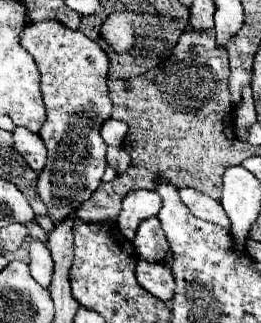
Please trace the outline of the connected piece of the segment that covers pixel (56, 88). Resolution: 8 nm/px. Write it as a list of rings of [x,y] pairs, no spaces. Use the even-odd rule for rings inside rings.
[[[37,21],[27,25],[21,33],[21,45],[37,61],[41,71],[41,93],[47,107],[47,121],[39,135],[49,149],[49,157],[39,175],[37,191],[49,209],[49,219],[59,223],[101,185],[107,167],[107,143],[101,139],[101,125],[113,111],[107,89],[109,57],[81,31],[71,31],[57,21]]]

